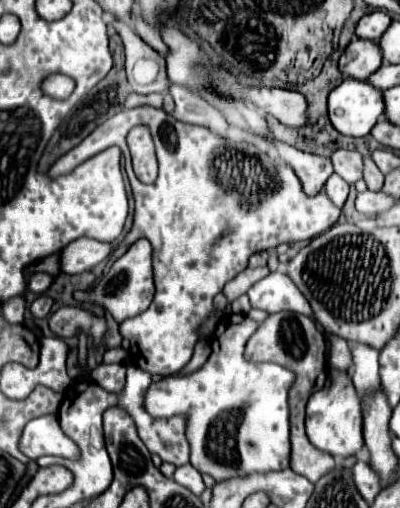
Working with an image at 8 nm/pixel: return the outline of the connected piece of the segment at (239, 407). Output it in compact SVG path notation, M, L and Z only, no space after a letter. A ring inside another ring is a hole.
M240 296L236 302L232 302L232 312L238 312L238 314L228 314L228 316L224 316L224 318L218 322L218 326L216 326L216 330L214 330L214 336L212 336L212 354L210 354L210 358L206 360L206 364L204 364L200 370L196 370L196 372L192 372L192 374L188 374L188 376L182 376L182 378L172 378L172 376L170 376L170 378L162 378L160 382L148 386L148 390L146 390L146 394L144 394L144 408L146 408L146 412L154 419L168 419L176 415L186 418L186 440L188 440L188 444L190 444L190 464L192 464L200 474L210 474L216 482L228 480L228 478L234 478L234 476L252 474L252 472L284 470L284 468L290 466L288 390L290 390L290 384L294 382L294 374L292 374L290 370L278 366L278 364L268 364L268 362L266 362L266 364L254 364L254 362L248 362L248 360L244 358L244 346L246 346L248 338L250 338L250 336L256 332L256 328L258 328L258 322L250 320L248 316L244 316L244 314L250 312L248 296Z

